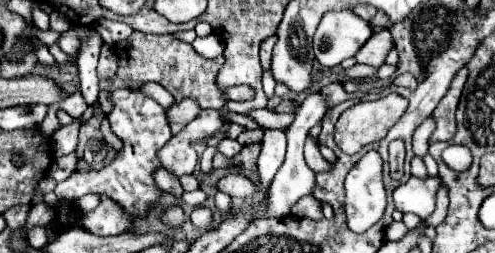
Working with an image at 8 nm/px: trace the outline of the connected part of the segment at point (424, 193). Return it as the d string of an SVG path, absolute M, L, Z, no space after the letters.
M411 176L405 184L397 186L393 192L393 202L399 212L413 212L421 220L435 210L435 192L441 186L439 178L419 180Z

